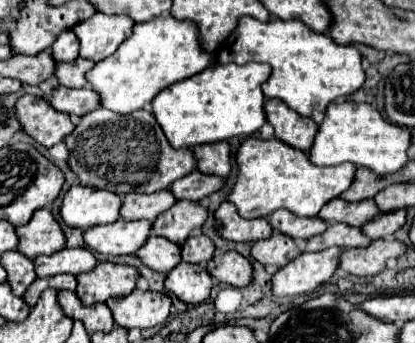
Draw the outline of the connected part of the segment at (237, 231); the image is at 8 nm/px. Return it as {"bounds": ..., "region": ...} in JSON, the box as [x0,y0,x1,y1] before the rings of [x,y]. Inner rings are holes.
{"bounds":[215,201,271,243],"region":[[[227,201],[219,205],[219,209],[215,211],[215,219],[221,223],[221,235],[227,241],[255,243],[271,237],[271,227],[267,225],[267,219],[243,219]]]}

